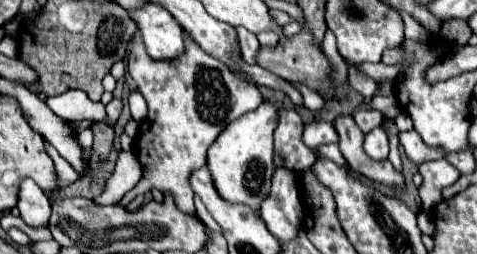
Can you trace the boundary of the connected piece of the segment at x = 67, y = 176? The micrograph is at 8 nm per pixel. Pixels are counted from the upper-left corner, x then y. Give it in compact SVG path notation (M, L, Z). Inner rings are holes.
M44 141L45 149L50 157L53 157L53 163L55 163L55 173L57 173L57 181L59 181L59 189L65 189L69 187L71 183L79 181L79 175L77 171L73 171L73 167L59 155L57 150L47 141Z

